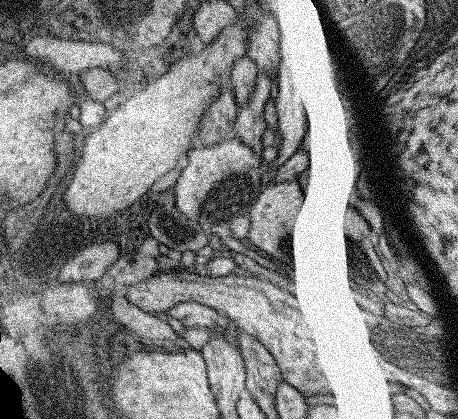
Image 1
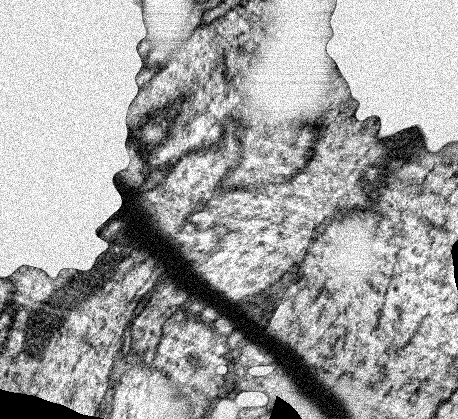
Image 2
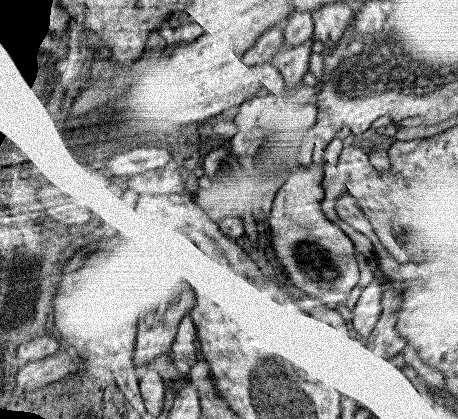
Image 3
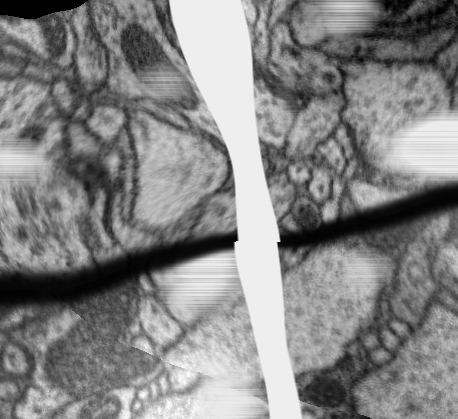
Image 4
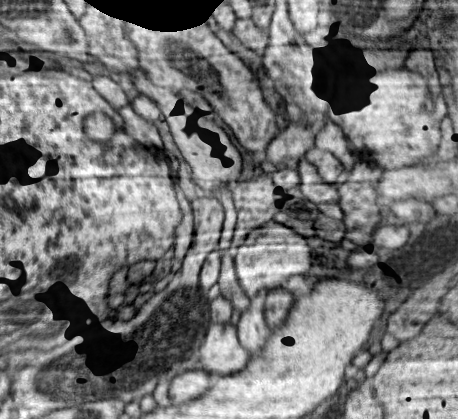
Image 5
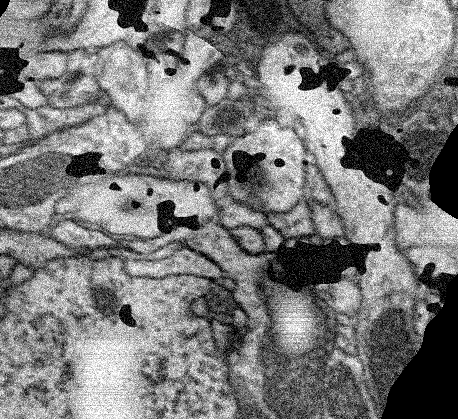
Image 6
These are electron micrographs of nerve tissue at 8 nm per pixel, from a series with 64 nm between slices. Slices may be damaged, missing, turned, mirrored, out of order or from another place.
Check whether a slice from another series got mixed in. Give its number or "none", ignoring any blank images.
2

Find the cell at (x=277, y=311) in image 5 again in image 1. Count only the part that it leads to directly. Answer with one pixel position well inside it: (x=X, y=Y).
(x=217, y=120)

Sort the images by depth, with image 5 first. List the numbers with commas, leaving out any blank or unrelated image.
5, 4, 6, 3, 1

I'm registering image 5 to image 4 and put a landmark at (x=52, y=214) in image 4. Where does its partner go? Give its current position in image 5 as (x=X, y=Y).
(x=126, y=169)

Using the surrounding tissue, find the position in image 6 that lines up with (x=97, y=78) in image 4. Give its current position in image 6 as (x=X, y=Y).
(x=21, y=235)

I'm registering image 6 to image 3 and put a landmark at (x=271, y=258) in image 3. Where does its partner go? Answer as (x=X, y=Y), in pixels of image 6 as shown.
(x=139, y=175)

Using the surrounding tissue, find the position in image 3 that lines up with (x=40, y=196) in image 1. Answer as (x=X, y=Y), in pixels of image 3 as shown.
(x=116, y=72)

